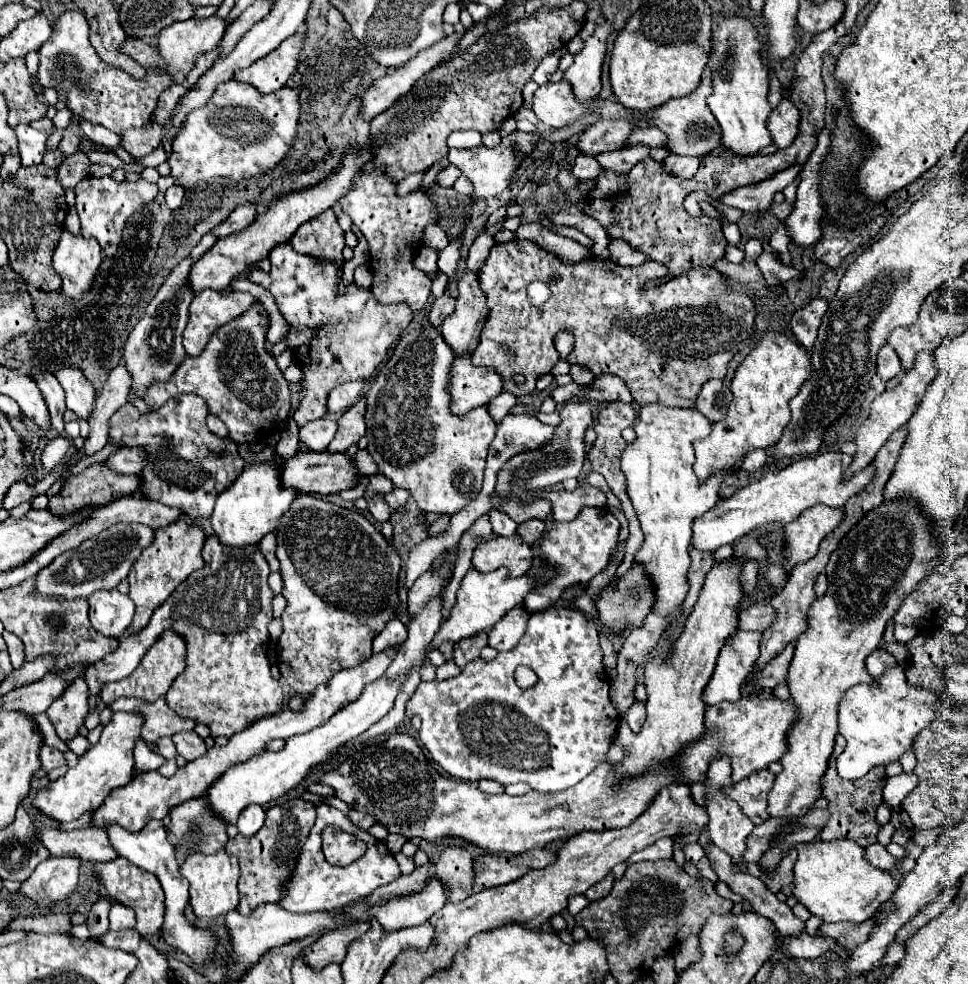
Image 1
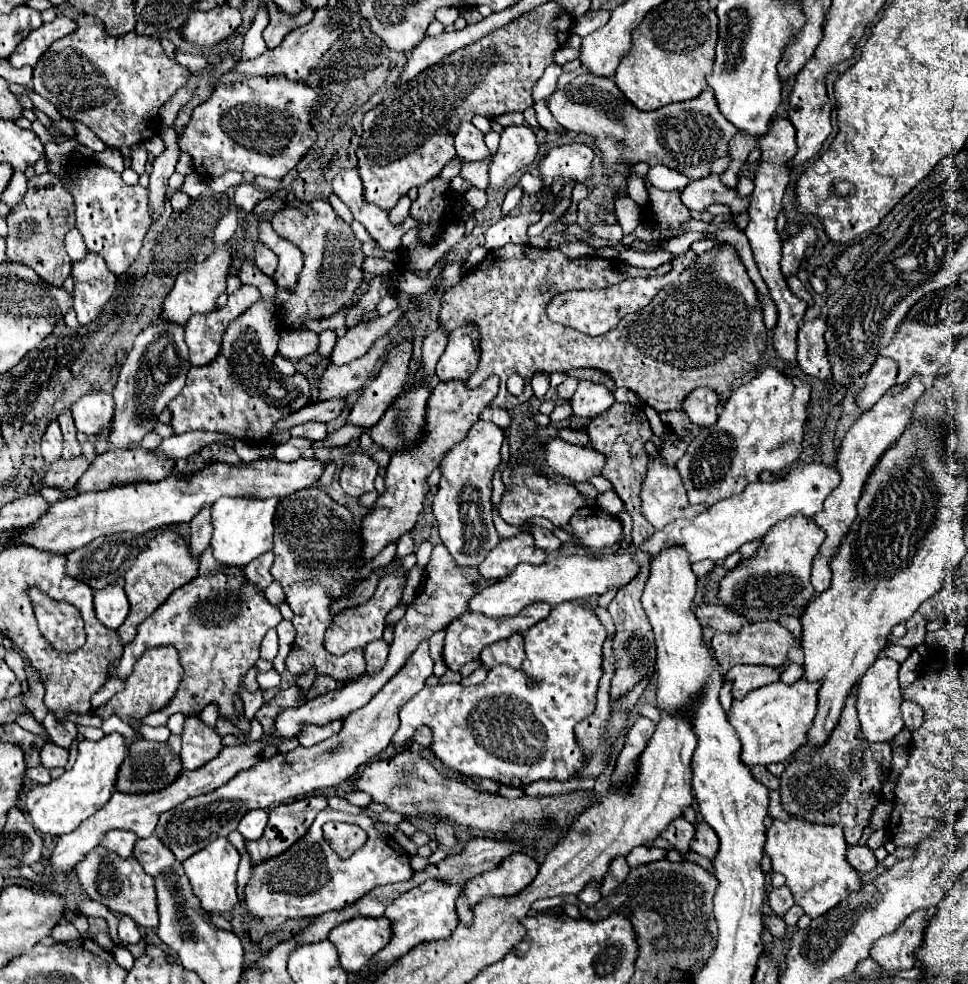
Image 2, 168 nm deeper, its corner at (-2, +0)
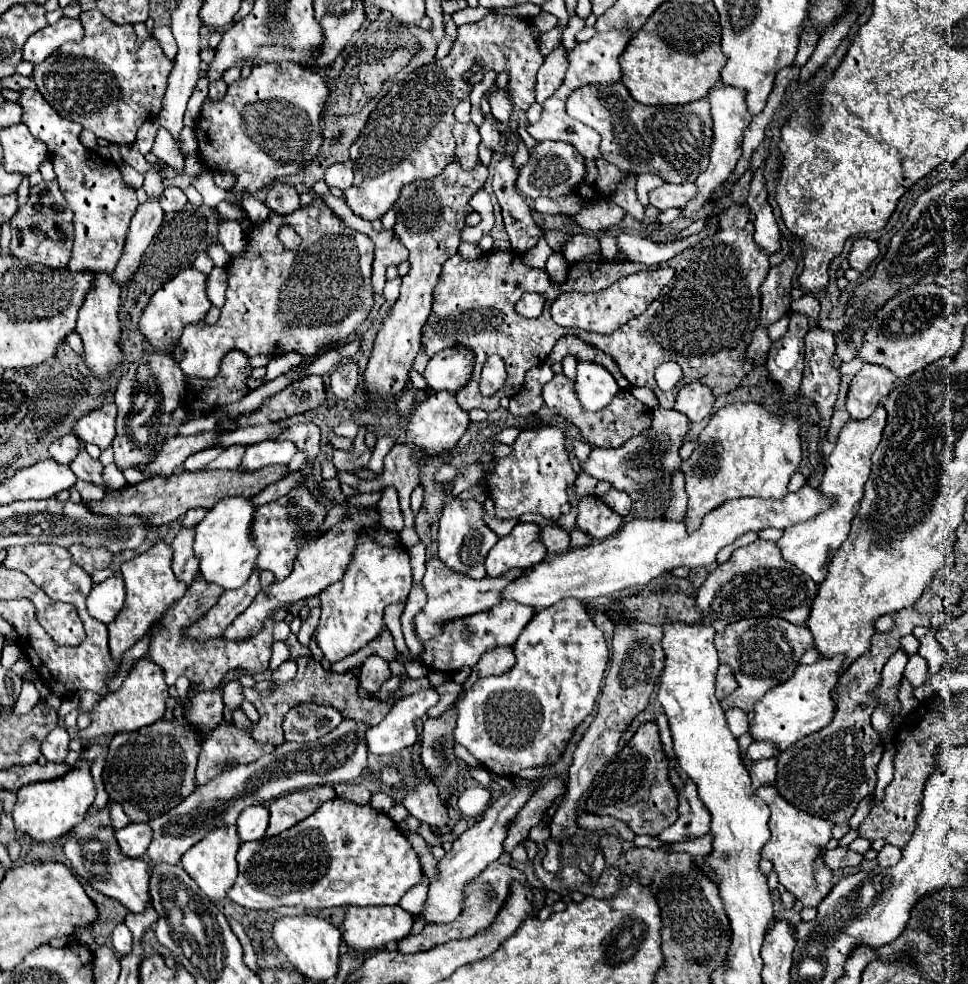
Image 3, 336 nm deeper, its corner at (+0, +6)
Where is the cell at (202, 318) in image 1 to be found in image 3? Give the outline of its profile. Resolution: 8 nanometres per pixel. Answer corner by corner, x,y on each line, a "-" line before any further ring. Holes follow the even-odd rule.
316,196
312,204
300,206
292,214
276,214
272,212
262,226
252,226
246,232
246,254
244,258
232,258
226,266
228,270
228,290
226,304
222,306
222,314
216,324
196,322
188,324
180,336
180,346
186,350
180,362
180,368
186,376
212,378
218,374
220,360
232,348
242,350
250,356
268,354
280,356
286,352
300,352
304,356
314,354
318,348
344,340
348,334
356,330
356,326
368,316
374,294
370,284
372,260
374,260
374,242
352,228
348,228
330,208
328,204
-
290,224
300,236
302,246
294,252
284,250
278,240
278,226

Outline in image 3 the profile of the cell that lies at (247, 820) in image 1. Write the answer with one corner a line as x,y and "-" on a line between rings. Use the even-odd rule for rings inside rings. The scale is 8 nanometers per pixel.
262,804
250,806
246,810
242,810
242,814
238,816
236,822
238,828
238,836
242,842
248,840
260,840
268,828
268,810

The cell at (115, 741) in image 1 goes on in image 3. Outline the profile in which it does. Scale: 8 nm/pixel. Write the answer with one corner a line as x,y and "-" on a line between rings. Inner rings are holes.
80,758
72,766
72,770
68,770
60,778
22,786
18,790
18,800
14,806
14,822
18,826
18,832
20,834
28,832
32,838
36,838
40,842
50,842
58,836
64,836
76,824
80,824
96,796
96,786
94,786
90,768
92,768
92,764
84,758

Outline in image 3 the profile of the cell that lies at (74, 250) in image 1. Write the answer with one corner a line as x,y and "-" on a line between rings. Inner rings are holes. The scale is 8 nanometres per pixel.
106,272
94,274
94,288
90,288
90,294
86,294
80,310
78,310
78,324
76,330
82,336
84,342
84,356
86,366
96,376
106,376
116,368
116,364
122,362
124,354
116,346
120,326
118,326
118,308
120,308
120,284
114,282
114,278

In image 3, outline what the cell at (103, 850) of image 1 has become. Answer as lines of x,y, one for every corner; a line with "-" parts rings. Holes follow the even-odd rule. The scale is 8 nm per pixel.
132,822
122,830
114,832
118,846
122,848
122,852
130,858
140,858
146,854
146,848
150,844
150,826
146,822

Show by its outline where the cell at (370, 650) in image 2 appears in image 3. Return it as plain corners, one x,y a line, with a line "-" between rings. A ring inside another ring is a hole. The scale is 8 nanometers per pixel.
372,654
366,658
366,662
362,664
362,674
360,674
360,686
366,688
370,694
378,690
378,686
390,676
390,666
388,662
378,656

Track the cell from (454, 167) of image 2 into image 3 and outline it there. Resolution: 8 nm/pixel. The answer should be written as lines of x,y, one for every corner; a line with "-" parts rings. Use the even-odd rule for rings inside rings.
456,122
454,126
454,138
456,138
456,162
460,164
462,170
474,170
480,164
478,158
478,144
480,144
480,134
474,124
460,124

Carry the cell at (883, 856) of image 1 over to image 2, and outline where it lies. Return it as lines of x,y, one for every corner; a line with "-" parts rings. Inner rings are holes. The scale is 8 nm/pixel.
848,846
846,852
846,860
848,864
852,864
852,868
856,868
858,872
870,872
876,868
876,858
874,852
866,846

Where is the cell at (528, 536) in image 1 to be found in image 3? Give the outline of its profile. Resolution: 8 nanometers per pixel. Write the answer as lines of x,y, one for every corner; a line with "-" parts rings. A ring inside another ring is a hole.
544,526
540,532
540,540
544,546
548,546
550,554
558,554
570,548
570,538
568,532
560,526

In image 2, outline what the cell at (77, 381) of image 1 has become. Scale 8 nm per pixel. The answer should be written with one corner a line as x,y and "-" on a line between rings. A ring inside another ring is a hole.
92,392
82,396
70,412
78,432
84,432
86,436
96,436
110,424
114,402
112,396
106,392

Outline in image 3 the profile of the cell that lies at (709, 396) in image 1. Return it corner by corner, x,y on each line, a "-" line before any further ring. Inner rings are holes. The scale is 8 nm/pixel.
698,382
684,384
676,396
676,410
686,414
690,422
702,422
704,418
712,416
712,406
714,406
712,390

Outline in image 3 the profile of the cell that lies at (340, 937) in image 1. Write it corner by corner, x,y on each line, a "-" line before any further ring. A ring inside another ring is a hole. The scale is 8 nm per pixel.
350,906
342,922
342,938
354,952
370,954
392,940
406,938
412,924
412,914
400,906

